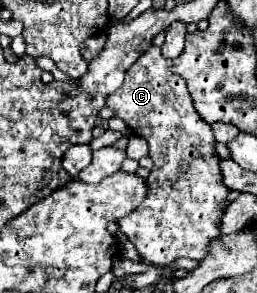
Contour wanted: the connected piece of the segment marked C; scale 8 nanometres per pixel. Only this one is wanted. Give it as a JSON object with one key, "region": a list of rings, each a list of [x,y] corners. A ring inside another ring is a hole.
{"region":[[[152,45],[150,50],[146,50],[126,72],[124,84],[108,96],[108,108],[116,112],[118,118],[126,122],[126,126],[142,136],[148,146],[150,146],[150,158],[154,162],[154,168],[150,170],[146,184],[148,184],[148,194],[146,200],[136,206],[128,216],[124,216],[118,226],[120,230],[128,236],[128,240],[136,246],[136,252],[140,256],[140,262],[144,264],[156,264],[156,266],[166,266],[174,262],[176,258],[192,258],[192,260],[202,260],[208,254],[210,242],[220,236],[220,212],[224,212],[226,202],[224,198],[228,196],[228,188],[220,184],[220,166],[214,154],[214,136],[212,128],[200,120],[198,112],[192,106],[190,92],[186,90],[186,84],[180,76],[172,74],[172,60],[162,58],[160,47]]]}

